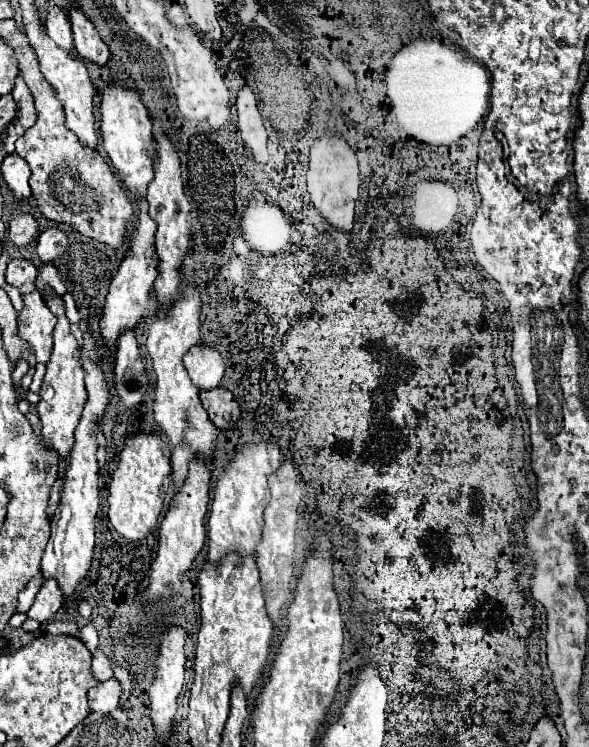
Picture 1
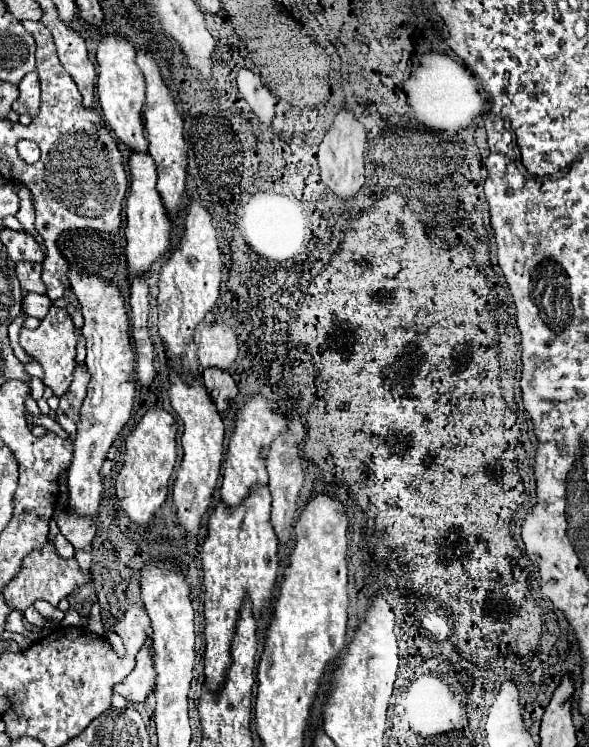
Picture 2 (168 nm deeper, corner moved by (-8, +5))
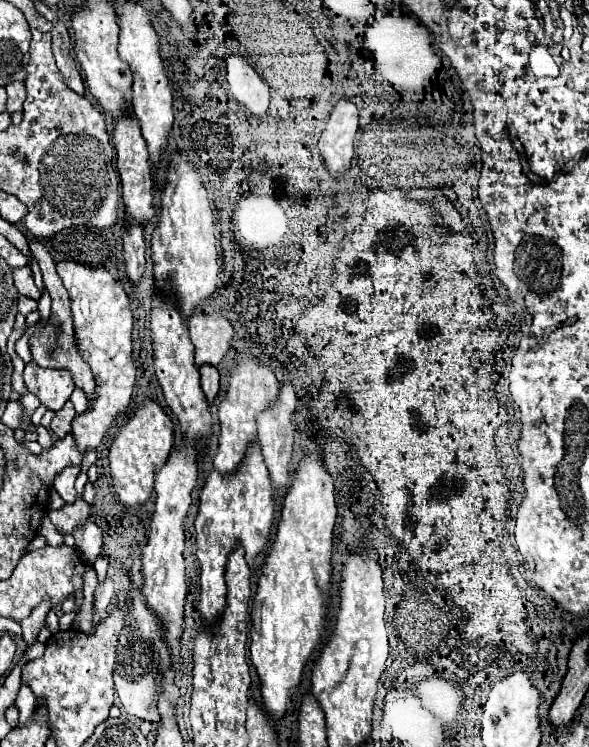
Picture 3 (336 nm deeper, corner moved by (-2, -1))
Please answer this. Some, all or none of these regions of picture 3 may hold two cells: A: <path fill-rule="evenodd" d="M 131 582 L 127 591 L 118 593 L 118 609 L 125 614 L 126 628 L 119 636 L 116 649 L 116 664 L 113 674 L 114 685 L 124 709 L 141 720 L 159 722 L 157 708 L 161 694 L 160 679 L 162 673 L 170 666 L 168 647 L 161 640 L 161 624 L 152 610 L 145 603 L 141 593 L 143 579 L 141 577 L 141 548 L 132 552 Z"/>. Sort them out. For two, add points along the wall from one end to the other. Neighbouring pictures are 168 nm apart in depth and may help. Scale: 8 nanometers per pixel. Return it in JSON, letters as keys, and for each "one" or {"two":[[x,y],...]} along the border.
{"A":"one"}

